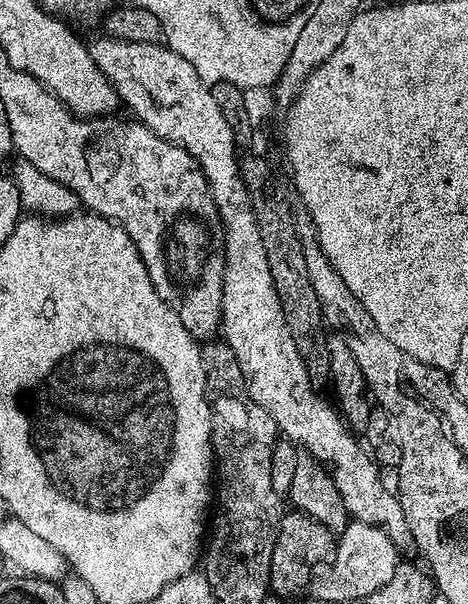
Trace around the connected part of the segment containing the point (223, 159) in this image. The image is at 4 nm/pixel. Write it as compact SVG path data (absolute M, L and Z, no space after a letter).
M101 35L97 42L89 45L89 54L91 59L95 59L99 71L103 71L103 75L115 87L124 108L126 105L133 112L130 114L142 125L155 131L155 135L186 149L199 163L211 187L221 216L221 226L225 228L225 270L219 329L222 334L225 332L224 344L229 346L233 360L241 368L241 380L247 396L259 403L259 407L263 407L263 411L267 411L267 415L275 419L278 430L288 440L328 468L335 487L339 487L339 495L343 495L343 507L347 507L352 520L379 527L397 544L398 550L410 548L413 545L413 536L409 530L407 515L403 515L401 500L390 486L389 489L385 486L385 481L381 478L382 470L373 460L368 448L345 424L341 414L328 400L325 402L321 398L324 396L318 390L311 387L307 367L303 367L303 359L299 359L299 347L295 347L295 339L291 339L291 331L287 327L279 295L273 286L271 271L267 267L267 251L263 247L263 239L259 239L255 207L251 207L251 195L247 191L247 183L243 183L239 152L237 153L239 142L231 131L231 123L227 123L223 111L219 111L219 103L215 103L212 88L203 79L199 79L199 71L195 71L195 67L191 67L191 63L187 63L183 55L156 40L151 43L131 43Z

